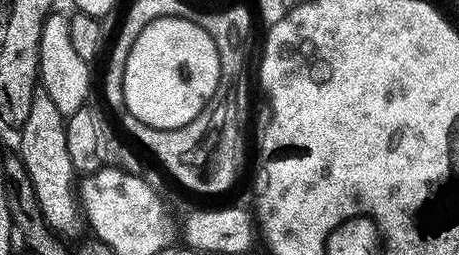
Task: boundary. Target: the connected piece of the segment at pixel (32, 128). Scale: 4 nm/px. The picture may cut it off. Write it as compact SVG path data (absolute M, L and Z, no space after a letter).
M44 89L35 93L35 104L28 121L21 127L22 152L20 158L28 177L32 181L32 189L36 189L38 204L42 210L42 217L46 220L47 227L59 237L78 235L84 231L84 216L78 202L76 190L76 170L69 157L67 116L56 109L56 101L48 97Z

